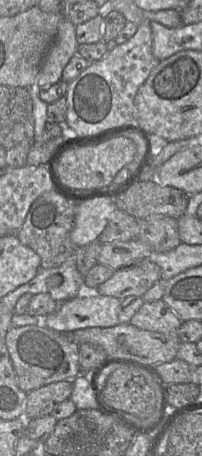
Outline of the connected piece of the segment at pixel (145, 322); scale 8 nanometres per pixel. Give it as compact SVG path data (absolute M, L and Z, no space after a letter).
M162 300L144 302L131 318L130 324L148 331L176 334L182 321Z

